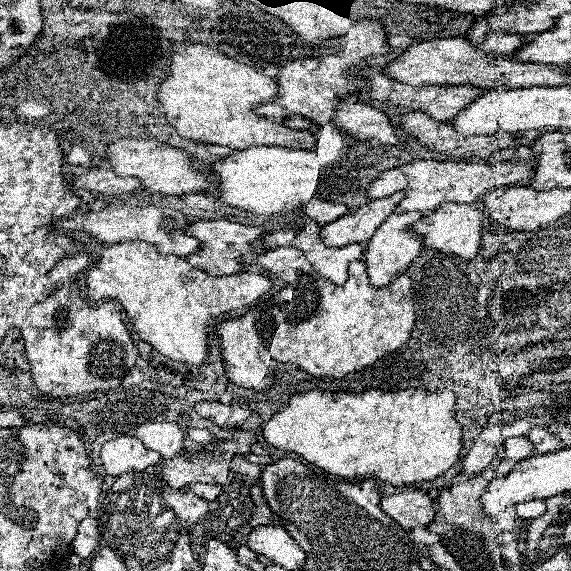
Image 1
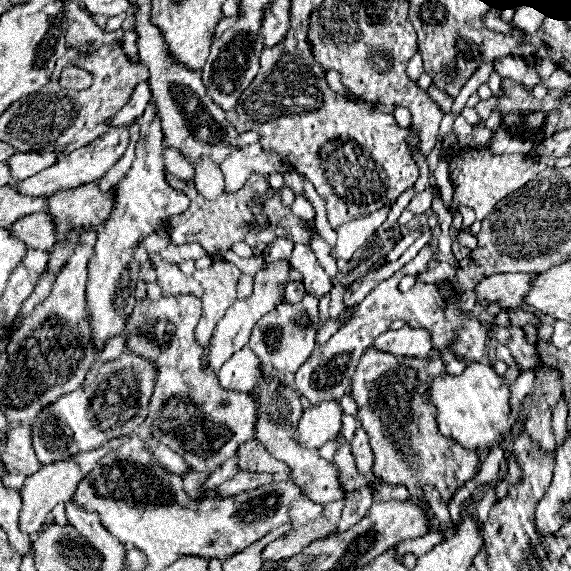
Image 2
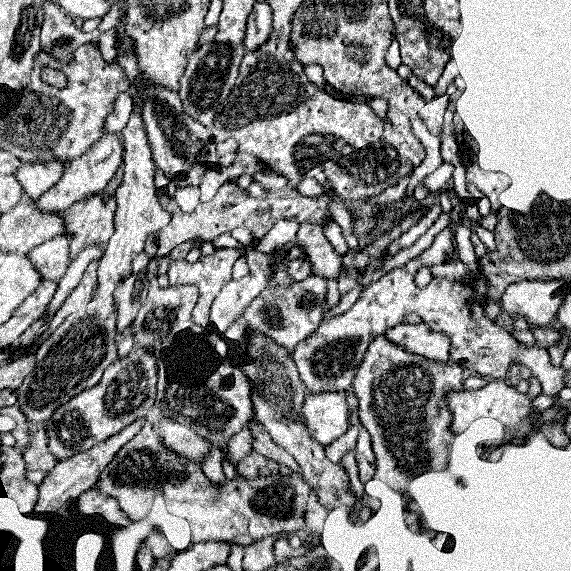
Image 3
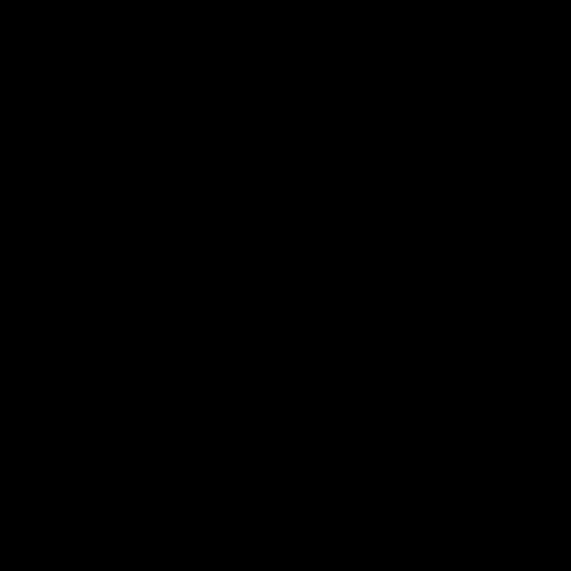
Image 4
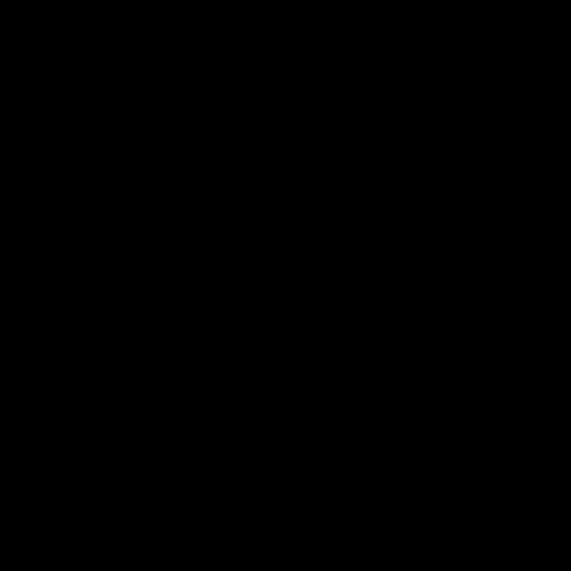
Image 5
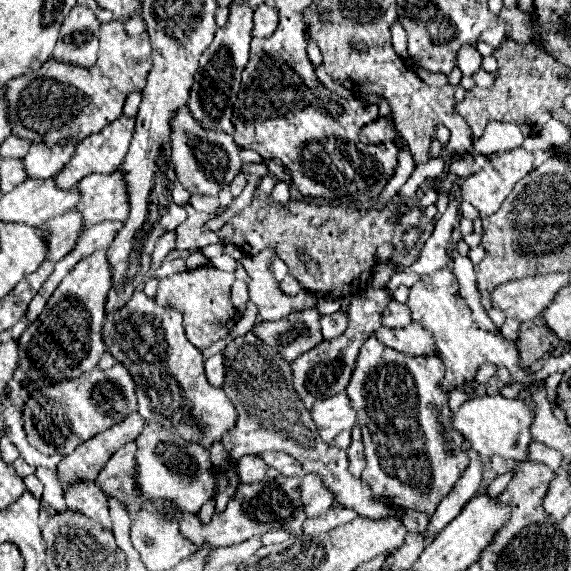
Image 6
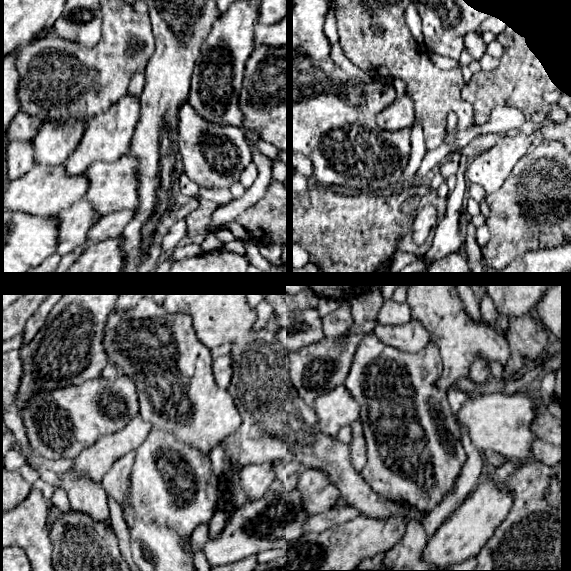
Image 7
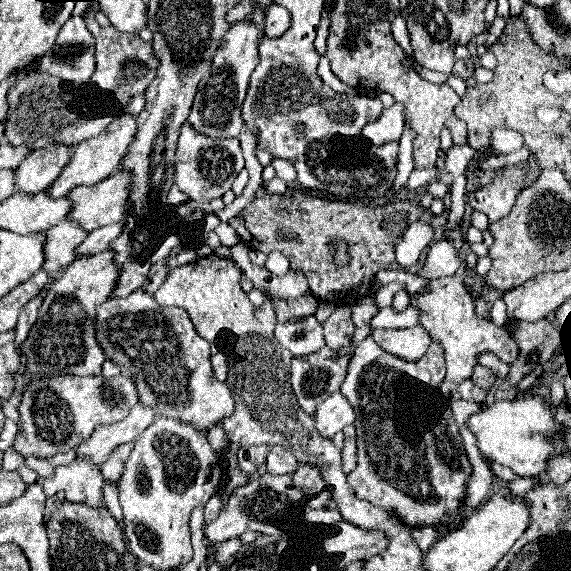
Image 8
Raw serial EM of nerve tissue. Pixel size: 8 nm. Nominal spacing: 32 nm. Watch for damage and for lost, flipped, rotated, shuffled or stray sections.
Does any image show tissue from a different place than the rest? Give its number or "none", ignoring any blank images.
1

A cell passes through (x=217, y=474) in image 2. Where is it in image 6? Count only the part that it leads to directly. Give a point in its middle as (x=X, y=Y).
(x=258, y=381)

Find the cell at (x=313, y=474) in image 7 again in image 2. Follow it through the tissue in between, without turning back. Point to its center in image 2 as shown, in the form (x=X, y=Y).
(x=304, y=512)

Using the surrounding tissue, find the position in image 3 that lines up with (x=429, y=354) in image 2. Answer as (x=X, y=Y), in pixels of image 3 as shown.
(x=448, y=363)

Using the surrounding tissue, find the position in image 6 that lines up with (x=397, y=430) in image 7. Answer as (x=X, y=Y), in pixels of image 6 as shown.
(x=396, y=434)

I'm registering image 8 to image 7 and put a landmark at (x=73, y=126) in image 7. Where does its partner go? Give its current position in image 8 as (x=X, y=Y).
(x=54, y=157)

